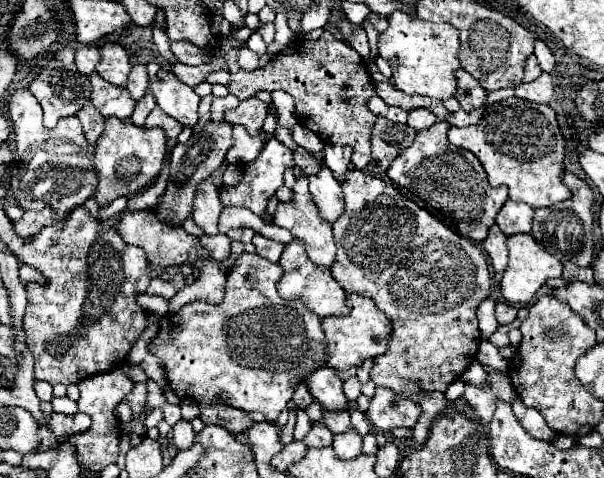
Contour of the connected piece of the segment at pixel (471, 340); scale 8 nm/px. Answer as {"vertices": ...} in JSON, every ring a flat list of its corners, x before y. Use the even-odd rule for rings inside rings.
{"vertices":[[327,144,323,162,335,178,339,178,345,194,345,212,333,224,337,258,331,266,331,274,347,294,357,292,371,298,393,326,387,352,373,360,371,380,375,386,391,388,403,398,419,390,443,392,451,382,459,380,459,374,467,370,479,350,481,334,475,312,489,296,491,288,491,274,485,254,467,238,439,222,433,214,399,194,391,184,385,184,385,180,369,176,361,170,349,170,347,146]]}

